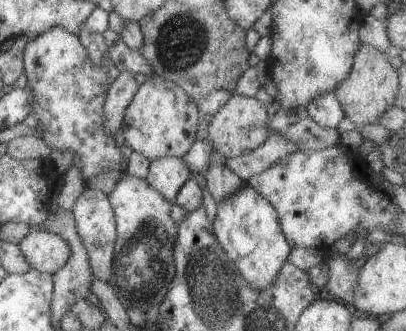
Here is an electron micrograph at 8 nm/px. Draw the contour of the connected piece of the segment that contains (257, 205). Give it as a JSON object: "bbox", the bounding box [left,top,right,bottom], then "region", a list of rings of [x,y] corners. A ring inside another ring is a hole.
{"bbox":[212,182,291,293],"region":[[[244,182],[236,193],[231,193],[225,200],[217,203],[212,231],[241,278],[244,278],[249,286],[265,293],[266,287],[273,283],[291,249],[280,229],[276,210],[270,202]]]}

